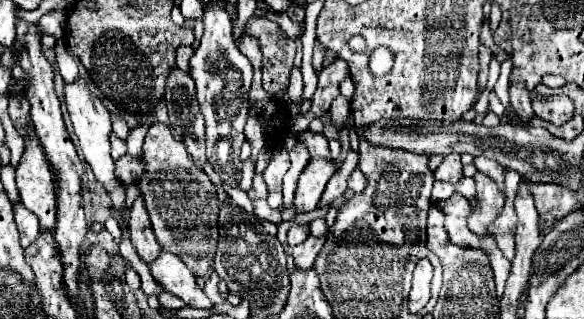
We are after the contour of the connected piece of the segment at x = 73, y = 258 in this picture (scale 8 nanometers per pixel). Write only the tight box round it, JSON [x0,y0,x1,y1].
[16,20,88,302]

